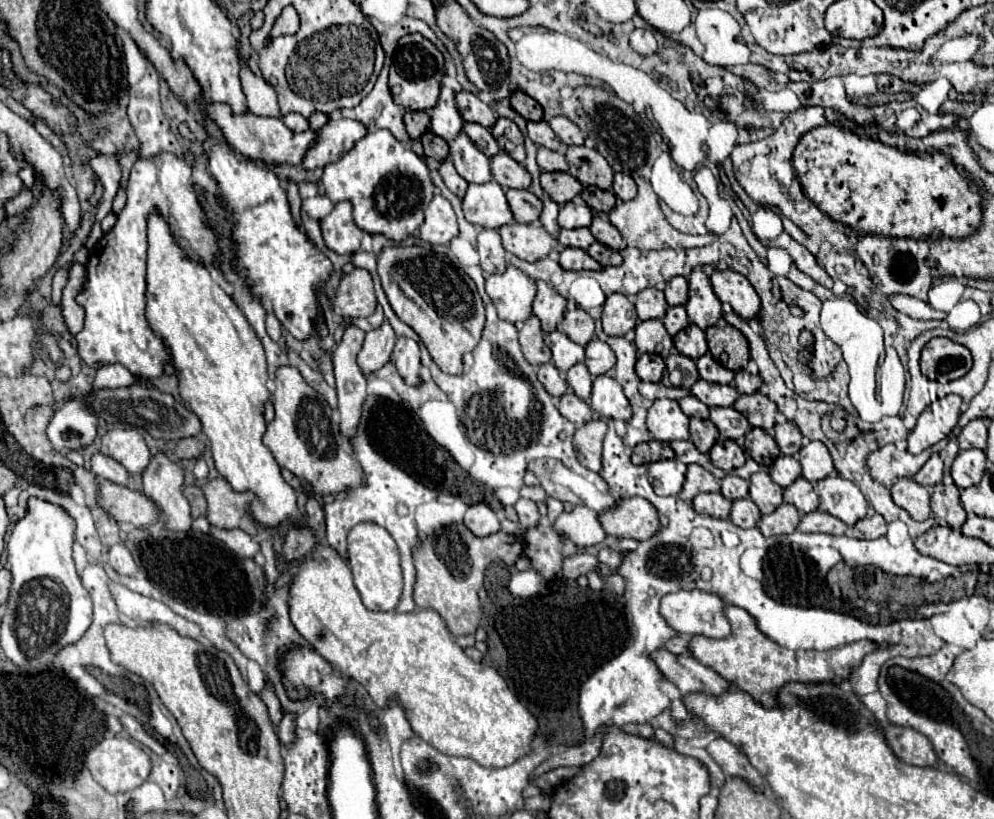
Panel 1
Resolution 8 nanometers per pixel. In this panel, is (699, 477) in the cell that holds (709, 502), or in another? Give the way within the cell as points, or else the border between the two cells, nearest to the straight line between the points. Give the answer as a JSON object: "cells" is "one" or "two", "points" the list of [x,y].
{"cells":"two","points":[[691,503],[694,500],[694,497],[697,497],[700,493],[721,492]]}

